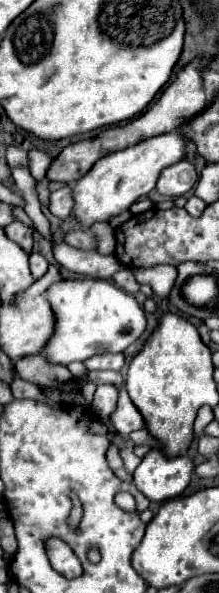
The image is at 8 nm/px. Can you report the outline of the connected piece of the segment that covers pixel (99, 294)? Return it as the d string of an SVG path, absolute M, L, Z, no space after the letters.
M67 279L55 283L47 289L47 299L55 313L55 333L43 353L53 363L69 365L97 353L123 353L147 327L145 311L135 297L105 279Z

